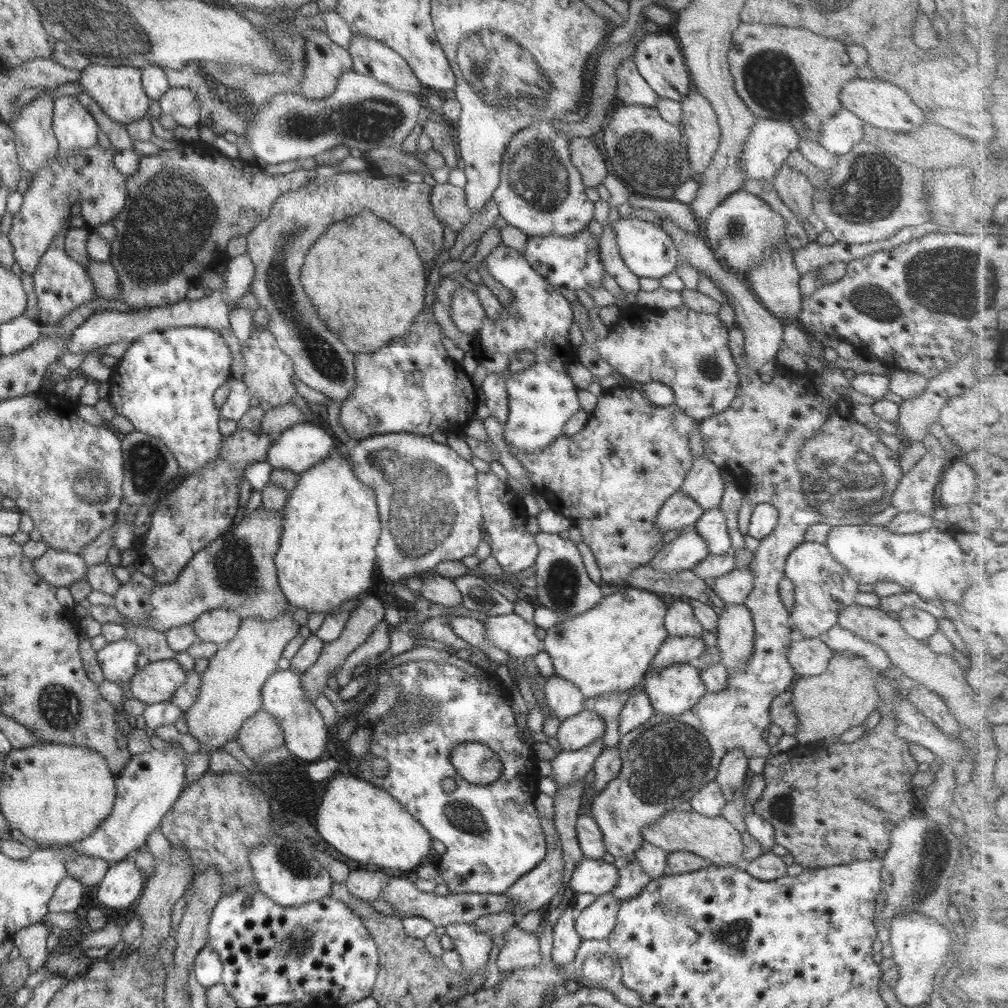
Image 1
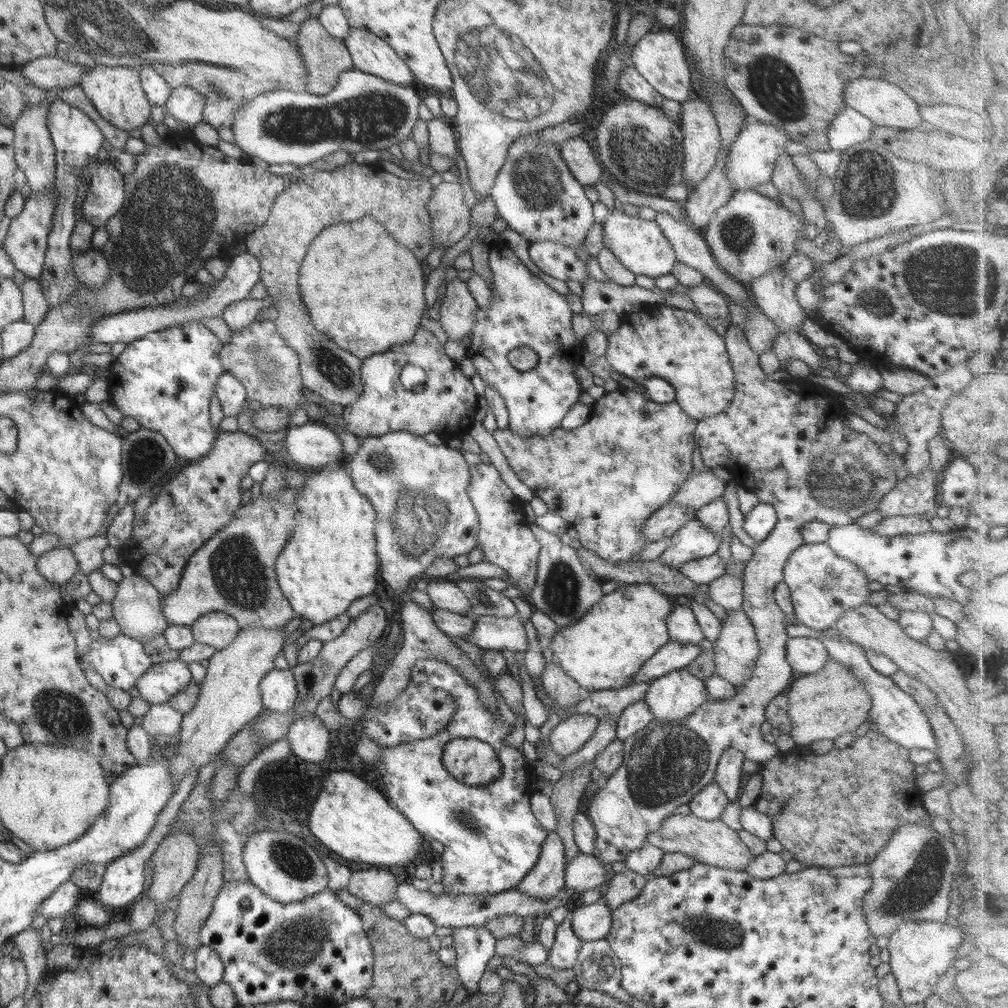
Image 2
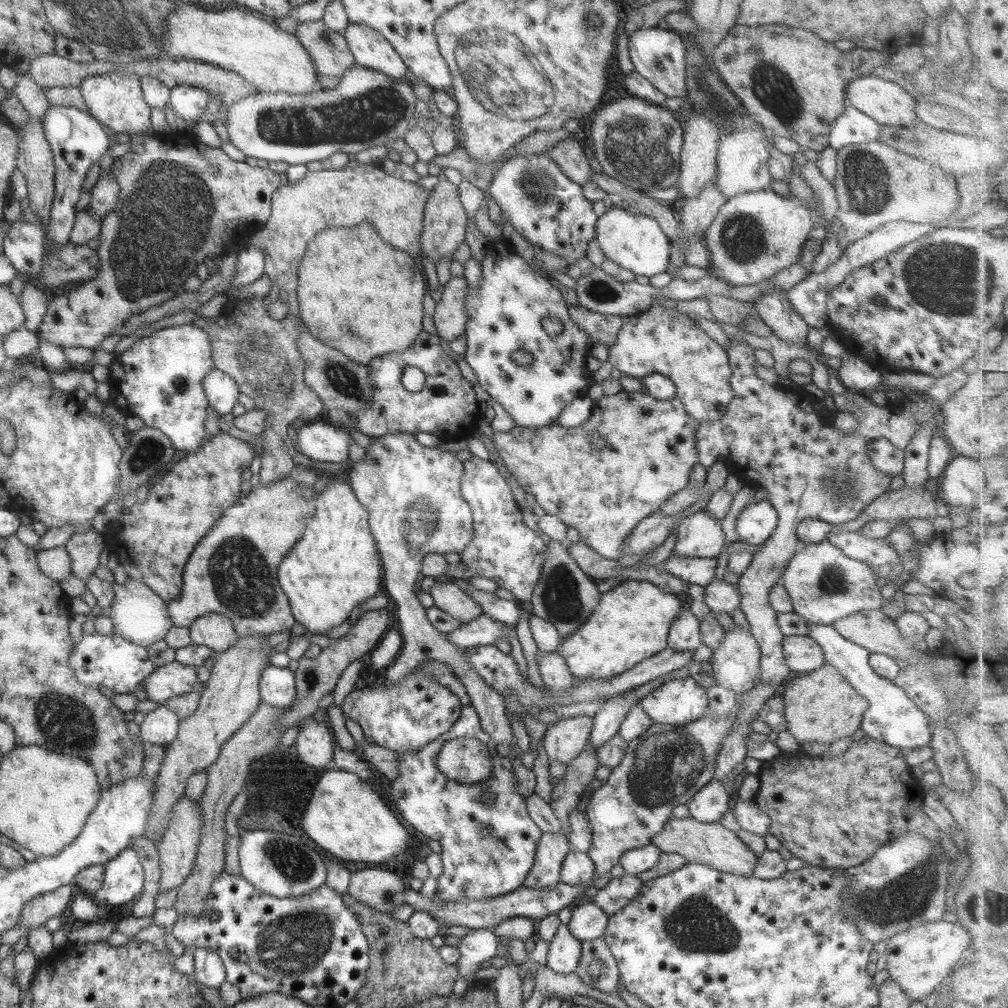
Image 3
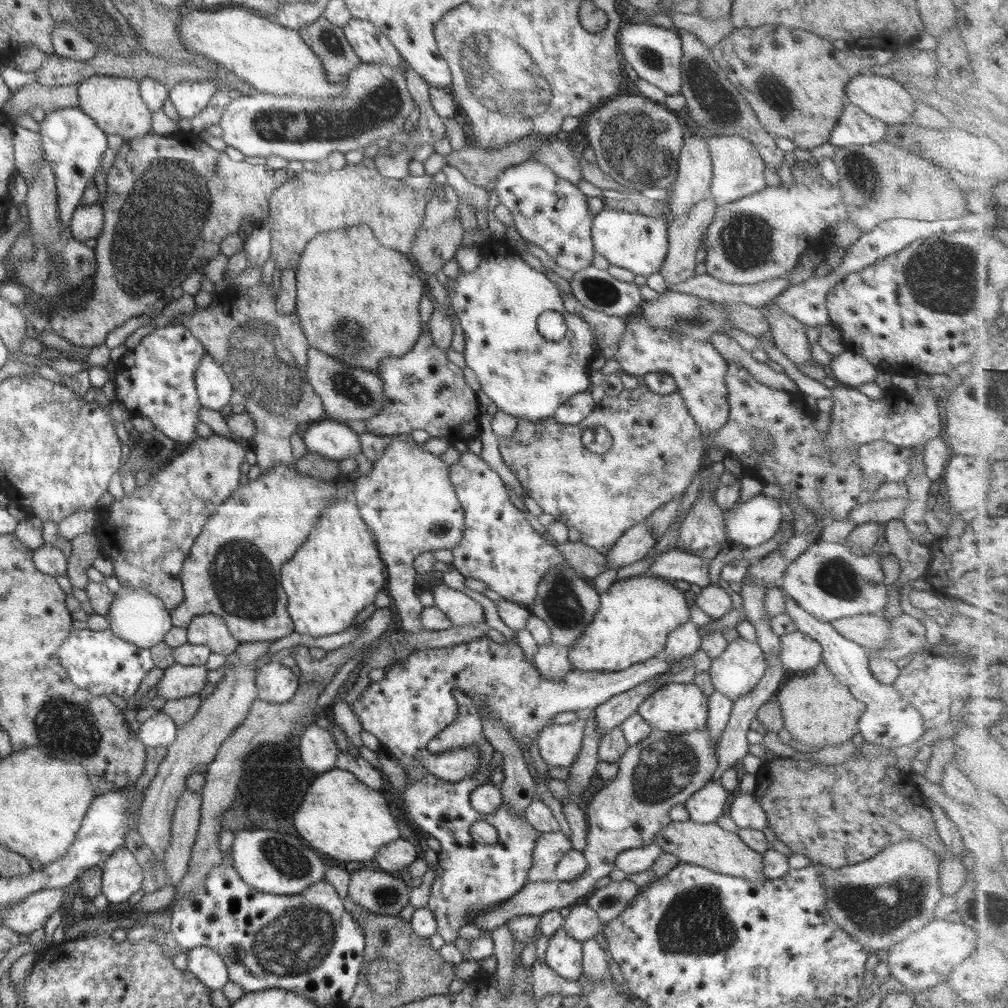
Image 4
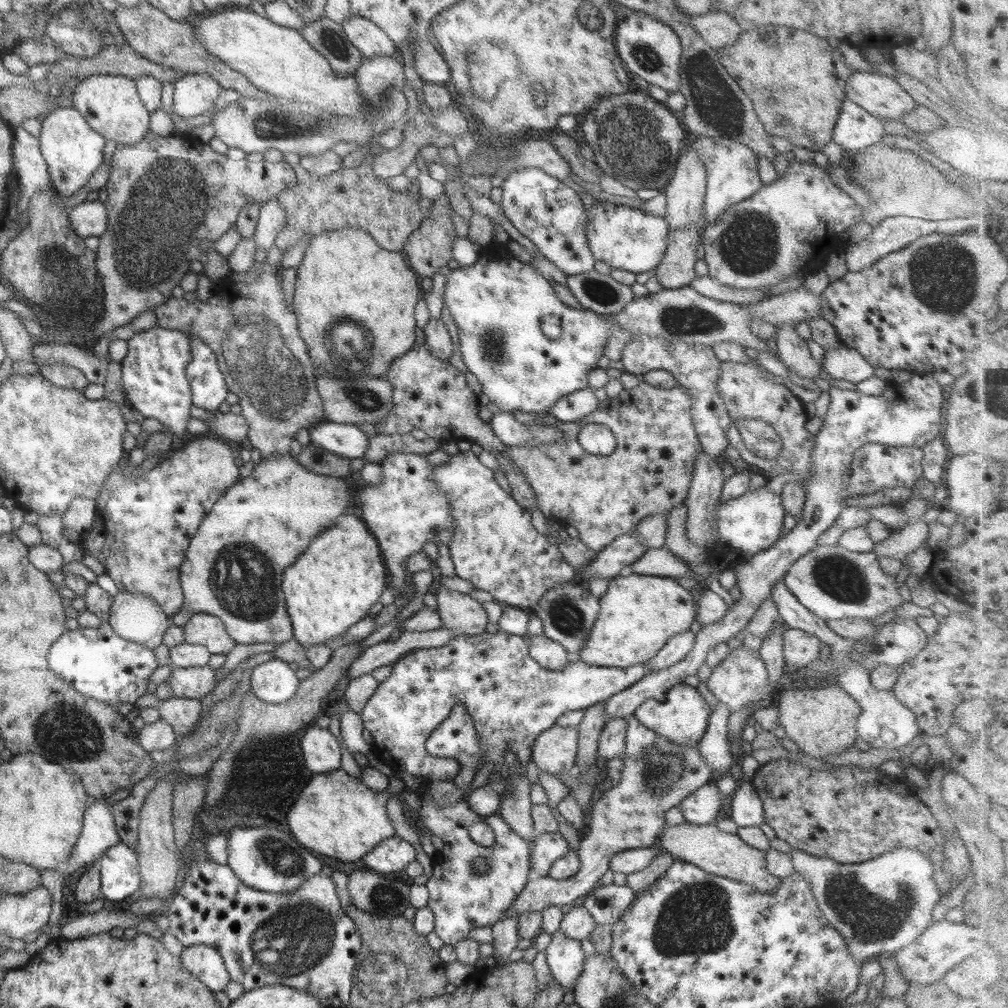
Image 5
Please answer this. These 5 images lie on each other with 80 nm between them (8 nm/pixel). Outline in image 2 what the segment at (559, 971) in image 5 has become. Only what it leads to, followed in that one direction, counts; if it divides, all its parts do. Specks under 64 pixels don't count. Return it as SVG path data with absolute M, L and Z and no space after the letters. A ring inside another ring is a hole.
M566 918L558 924L553 945L548 949L548 964L554 970L568 970L577 962L582 940L572 929L571 918Z

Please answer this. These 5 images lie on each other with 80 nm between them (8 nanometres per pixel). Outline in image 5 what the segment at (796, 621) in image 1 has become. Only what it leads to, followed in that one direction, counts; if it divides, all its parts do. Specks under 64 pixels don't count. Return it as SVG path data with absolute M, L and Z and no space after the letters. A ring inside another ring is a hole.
M838 544L816 545L794 562L782 581L810 612L825 621L876 619L886 612L900 610L905 602L896 587L894 572L884 572L878 563L878 556L873 552L852 552Z

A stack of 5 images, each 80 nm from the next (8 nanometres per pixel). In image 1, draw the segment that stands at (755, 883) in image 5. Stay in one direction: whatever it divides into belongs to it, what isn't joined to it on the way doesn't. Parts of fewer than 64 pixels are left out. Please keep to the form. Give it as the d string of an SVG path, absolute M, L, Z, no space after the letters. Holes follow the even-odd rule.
M670 810L658 822L643 828L642 838L646 843L652 844L666 853L692 852L708 861L710 865L742 867L744 864L742 855L744 855L745 845L741 833L721 816L710 818L692 810L690 812Z

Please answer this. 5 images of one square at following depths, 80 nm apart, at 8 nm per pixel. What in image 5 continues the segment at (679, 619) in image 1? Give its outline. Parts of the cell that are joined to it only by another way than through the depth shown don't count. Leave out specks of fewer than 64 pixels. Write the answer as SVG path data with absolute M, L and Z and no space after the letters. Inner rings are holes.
M692 631L683 632L672 636L666 645L660 649L651 659L647 660L649 672L660 672L670 668L673 664L686 658L686 655L694 648L696 634Z

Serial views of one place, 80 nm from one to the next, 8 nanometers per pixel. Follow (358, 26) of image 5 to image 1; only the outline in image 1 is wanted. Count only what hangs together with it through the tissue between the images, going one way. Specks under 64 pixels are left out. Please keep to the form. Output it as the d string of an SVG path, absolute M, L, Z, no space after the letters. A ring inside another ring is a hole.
M353 35L347 51L353 58L353 70L388 84L399 91L420 94L421 82L409 64L396 51L369 36Z

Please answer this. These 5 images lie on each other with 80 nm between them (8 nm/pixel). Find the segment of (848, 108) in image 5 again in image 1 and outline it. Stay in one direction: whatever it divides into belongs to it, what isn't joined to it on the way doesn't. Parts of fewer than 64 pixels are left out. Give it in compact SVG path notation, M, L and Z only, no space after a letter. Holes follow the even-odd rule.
M840 109L832 118L823 120L819 144L837 155L848 154L856 143L862 141L865 120L858 118L848 109Z

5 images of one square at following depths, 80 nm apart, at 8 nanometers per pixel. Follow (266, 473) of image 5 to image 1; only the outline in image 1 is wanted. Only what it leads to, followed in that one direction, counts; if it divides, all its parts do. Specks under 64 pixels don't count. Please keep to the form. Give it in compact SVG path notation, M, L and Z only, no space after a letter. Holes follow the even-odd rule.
M261 507L257 508L251 514L244 516L235 527L232 526L206 548L199 550L182 569L172 585L156 584L148 600L145 600L149 614L149 622L147 622L149 628L164 632L172 627L191 625L201 614L218 608L227 608L237 612L241 619L272 620L283 612L289 612L290 604L281 591L274 560L283 533L283 515L284 511L266 512Z

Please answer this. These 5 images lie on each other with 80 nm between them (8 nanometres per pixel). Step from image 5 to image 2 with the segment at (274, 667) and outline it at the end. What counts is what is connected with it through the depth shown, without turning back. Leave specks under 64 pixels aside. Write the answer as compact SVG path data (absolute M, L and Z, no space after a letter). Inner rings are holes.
M274 667L260 681L261 701L268 711L287 713L297 699L295 676L291 669Z

